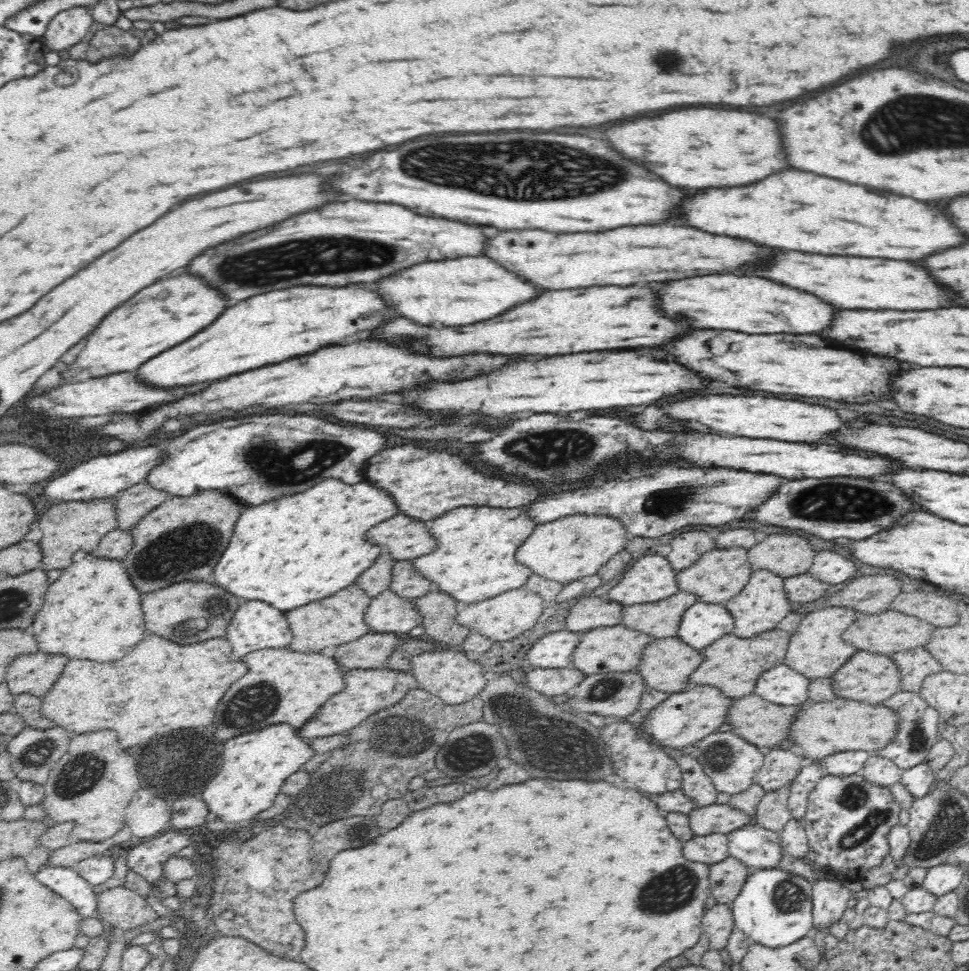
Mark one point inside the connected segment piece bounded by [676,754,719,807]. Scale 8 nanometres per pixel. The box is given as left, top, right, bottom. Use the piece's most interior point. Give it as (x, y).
(696, 783)

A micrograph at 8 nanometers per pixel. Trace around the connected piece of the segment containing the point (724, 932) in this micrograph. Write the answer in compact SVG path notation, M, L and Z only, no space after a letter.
M717 903L702 917L703 933L709 938L709 948L721 951L726 948L735 926L730 905Z

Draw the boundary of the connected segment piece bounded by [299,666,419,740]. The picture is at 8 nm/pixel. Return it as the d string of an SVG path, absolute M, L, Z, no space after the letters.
M387 666L368 669L352 669L344 675L346 688L328 699L318 712L299 729L300 736L308 740L318 737L334 736L356 728L364 719L379 710L384 710L399 703L405 694L419 688L411 672L404 672Z

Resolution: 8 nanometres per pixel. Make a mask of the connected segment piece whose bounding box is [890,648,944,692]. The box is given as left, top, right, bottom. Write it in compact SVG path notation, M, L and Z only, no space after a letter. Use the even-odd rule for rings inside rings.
M912 648L907 651L890 655L891 659L899 666L902 674L902 690L916 690L920 692L920 684L926 676L934 672L942 672L942 664L924 648Z

